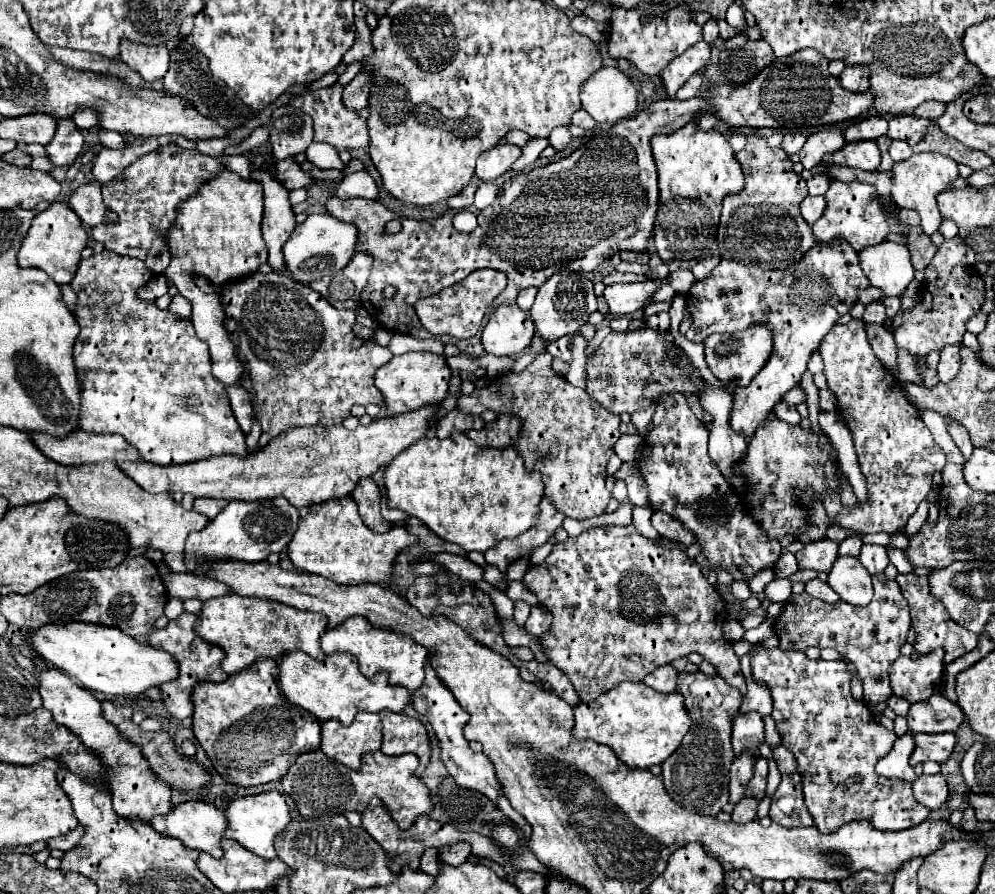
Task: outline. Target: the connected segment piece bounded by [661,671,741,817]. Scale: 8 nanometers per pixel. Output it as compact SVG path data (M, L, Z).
M697 671L697 673L679 673L677 679L677 687L691 691L691 685L695 681L701 679L711 679L715 681L715 691L711 689L703 689L703 697L711 697L713 693L717 695L717 699L721 697L723 703L715 705L717 699L703 699L703 697L685 697L685 705L693 717L693 727L689 729L689 733L685 735L683 743L679 745L677 753L673 753L661 767L663 767L663 783L667 785L667 793L673 797L675 803L679 803L681 807L701 813L701 815L709 815L709 817L717 817L717 813L723 809L723 805L729 801L729 767L733 763L733 749L731 749L731 717L737 713L739 705L741 705L741 693L727 685L721 677L707 677L705 673Z

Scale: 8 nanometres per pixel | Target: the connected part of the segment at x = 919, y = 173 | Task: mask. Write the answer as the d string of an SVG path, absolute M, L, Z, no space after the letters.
M917 153L911 155L909 159L895 163L893 165L893 187L891 187L891 197L895 201L897 207L905 207L905 209L915 209L921 215L923 221L923 231L927 235L935 233L939 229L941 223L941 215L937 211L935 205L935 197L945 191L945 187L957 179L959 171L955 161L949 161L949 157L941 157L941 153Z

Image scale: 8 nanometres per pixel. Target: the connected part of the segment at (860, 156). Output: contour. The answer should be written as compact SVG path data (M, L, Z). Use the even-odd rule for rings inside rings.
M875 141L847 143L845 149L841 149L841 153L843 153L843 161L847 167L859 167L859 169L875 171L881 163L881 153L879 153Z

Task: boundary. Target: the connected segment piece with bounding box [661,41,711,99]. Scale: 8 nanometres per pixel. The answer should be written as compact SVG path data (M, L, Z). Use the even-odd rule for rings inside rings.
M699 41L691 49L687 49L681 57L671 61L663 71L661 71L661 83L667 91L667 97L675 97L675 93L683 87L683 83L703 65L707 65L711 57L711 45L705 41Z

